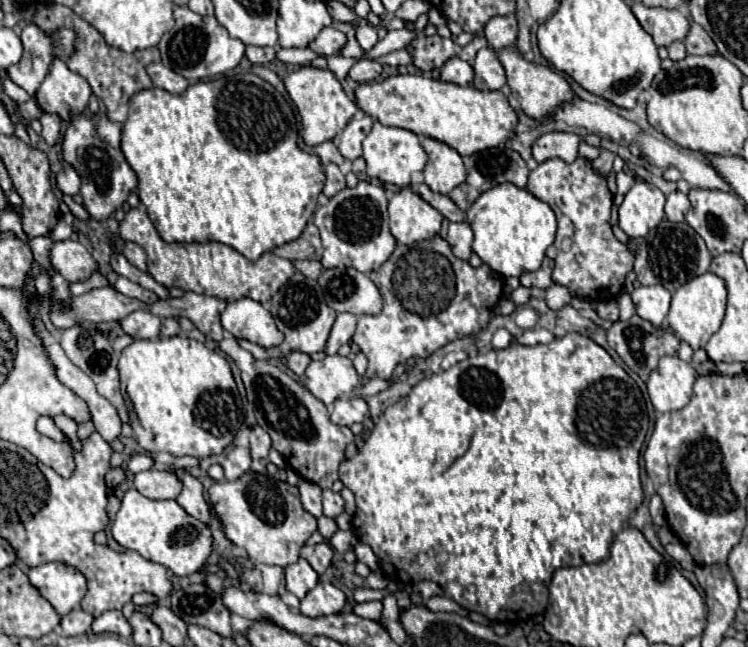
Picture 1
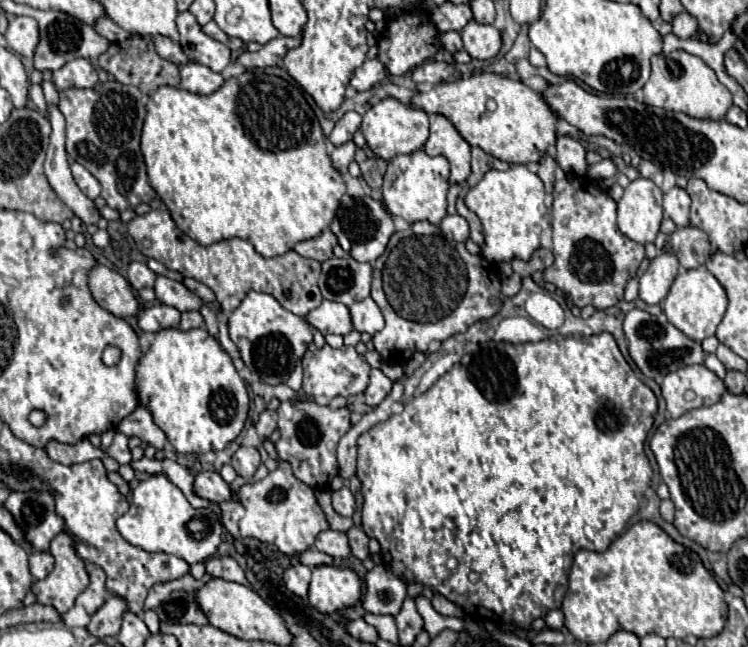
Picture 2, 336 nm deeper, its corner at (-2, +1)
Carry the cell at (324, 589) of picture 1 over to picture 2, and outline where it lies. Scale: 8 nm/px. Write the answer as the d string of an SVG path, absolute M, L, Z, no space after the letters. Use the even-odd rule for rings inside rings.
M321 565L313 569L313 579L309 583L309 603L323 613L335 613L351 607L361 599L359 577L341 567Z

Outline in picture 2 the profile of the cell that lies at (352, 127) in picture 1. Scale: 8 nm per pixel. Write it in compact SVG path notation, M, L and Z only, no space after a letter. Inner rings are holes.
M349 111L335 123L335 129L331 131L329 141L335 147L339 147L339 145L343 145L347 141L353 141L355 131L359 131L359 129L361 129L361 115L355 113L355 111Z

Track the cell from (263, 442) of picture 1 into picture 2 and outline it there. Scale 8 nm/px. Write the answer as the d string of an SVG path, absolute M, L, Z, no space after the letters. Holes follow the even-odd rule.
M263 411L259 415L259 421L255 423L255 429L257 429L257 435L261 441L269 439L271 433L277 429L277 413L275 411Z

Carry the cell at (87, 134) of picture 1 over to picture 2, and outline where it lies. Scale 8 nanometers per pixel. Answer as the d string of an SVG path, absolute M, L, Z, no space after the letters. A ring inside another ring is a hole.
M107 81L93 89L67 89L59 93L59 111L63 113L67 127L67 155L89 169L101 183L101 197L111 209L125 211L155 199L139 151L145 103L143 93L137 87Z

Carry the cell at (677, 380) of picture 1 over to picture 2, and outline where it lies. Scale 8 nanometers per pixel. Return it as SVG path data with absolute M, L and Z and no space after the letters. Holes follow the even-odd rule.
M687 365L667 373L661 383L661 393L667 401L671 417L679 417L695 407L713 405L725 391L723 381L705 365Z

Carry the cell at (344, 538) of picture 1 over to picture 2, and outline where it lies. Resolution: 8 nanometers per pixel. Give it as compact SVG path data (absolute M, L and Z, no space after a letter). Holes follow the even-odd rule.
M351 527L351 529L347 531L347 537L349 537L351 553L353 553L357 559L365 559L365 557L369 557L369 549L367 549L367 545L369 545L369 537L365 535L363 529L359 529L359 527Z

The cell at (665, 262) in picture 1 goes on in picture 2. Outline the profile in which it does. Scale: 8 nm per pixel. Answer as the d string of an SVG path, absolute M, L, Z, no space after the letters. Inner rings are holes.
M681 227L669 235L663 251L673 253L681 269L697 269L705 265L711 255L707 235L697 227Z

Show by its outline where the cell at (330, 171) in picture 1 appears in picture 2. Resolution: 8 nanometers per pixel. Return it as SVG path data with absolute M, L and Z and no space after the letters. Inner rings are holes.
M349 141L349 143L341 145L341 147L335 147L335 151L333 151L333 155L331 155L331 161L333 161L333 167L335 167L341 175L347 175L347 167L349 167L349 163L353 161L355 149L357 149L357 147L355 147L353 141Z

